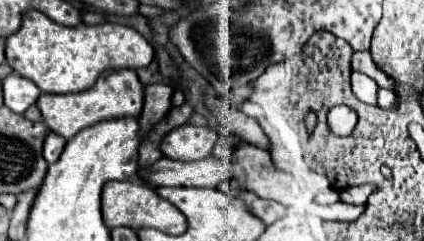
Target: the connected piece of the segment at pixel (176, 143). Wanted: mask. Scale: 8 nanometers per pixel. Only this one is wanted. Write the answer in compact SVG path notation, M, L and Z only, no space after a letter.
M180 125L168 131L160 143L160 151L164 157L178 161L198 161L212 155L216 145L216 131L212 127L196 127L196 125Z

